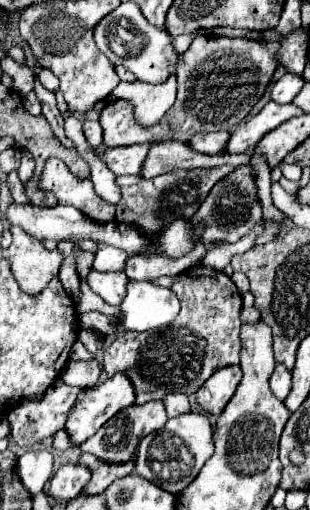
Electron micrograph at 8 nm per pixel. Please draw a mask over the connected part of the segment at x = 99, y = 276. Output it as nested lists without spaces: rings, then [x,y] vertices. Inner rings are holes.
[[[93,269],[87,277],[87,283],[109,305],[121,305],[129,279],[125,273],[99,273]]]

